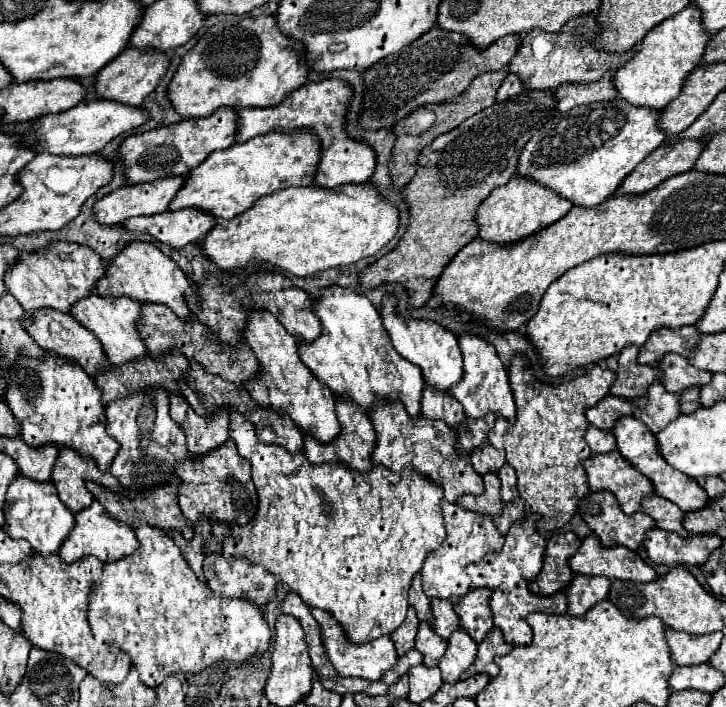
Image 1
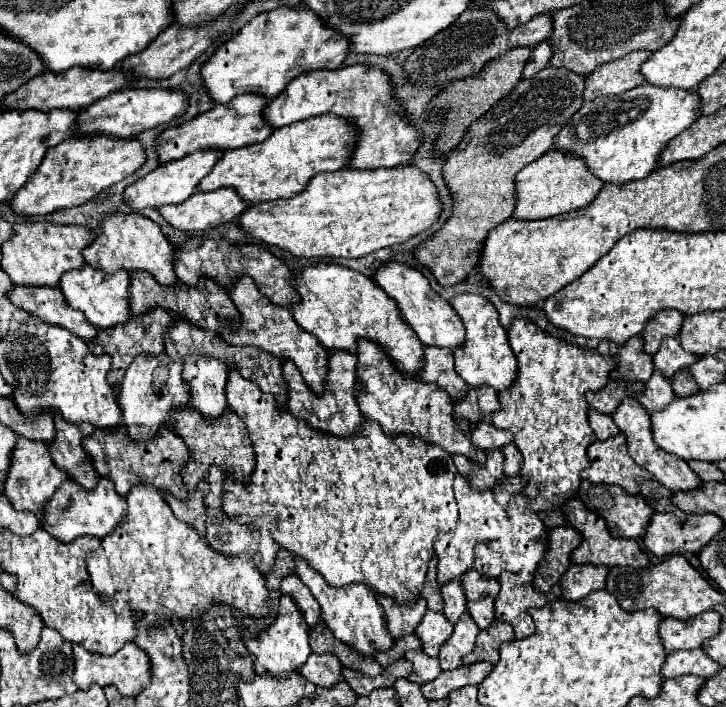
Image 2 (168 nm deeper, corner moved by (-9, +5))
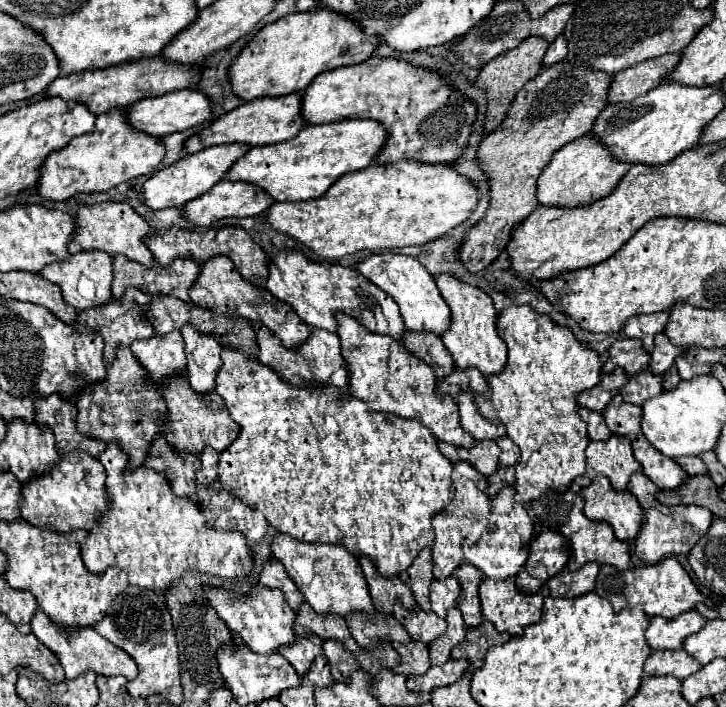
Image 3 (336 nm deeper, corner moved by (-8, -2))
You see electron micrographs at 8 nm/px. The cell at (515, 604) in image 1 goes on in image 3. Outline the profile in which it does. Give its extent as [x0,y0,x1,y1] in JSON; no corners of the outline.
[478,577,548,635]

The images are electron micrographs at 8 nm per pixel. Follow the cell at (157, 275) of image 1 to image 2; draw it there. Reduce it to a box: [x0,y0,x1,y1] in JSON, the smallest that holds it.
[83,214,177,286]

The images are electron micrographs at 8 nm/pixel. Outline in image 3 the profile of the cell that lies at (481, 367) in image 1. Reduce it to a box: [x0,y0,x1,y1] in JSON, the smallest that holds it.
[434,273,506,377]

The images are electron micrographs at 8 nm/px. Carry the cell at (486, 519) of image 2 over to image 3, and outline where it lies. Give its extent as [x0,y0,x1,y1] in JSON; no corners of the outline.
[432,461,492,579]

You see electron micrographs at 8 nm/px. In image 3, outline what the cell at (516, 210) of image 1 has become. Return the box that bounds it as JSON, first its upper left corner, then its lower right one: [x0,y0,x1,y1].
[538,133,632,207]

